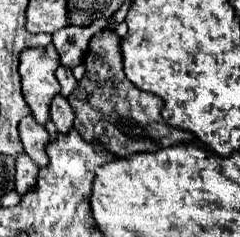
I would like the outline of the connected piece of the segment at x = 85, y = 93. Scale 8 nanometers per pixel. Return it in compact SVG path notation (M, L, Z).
M104 29L90 39L88 49L84 53L84 67L86 73L78 81L78 87L72 91L68 99L76 115L74 129L84 139L100 141L108 151L116 153L118 157L126 157L134 153L152 153L164 147L196 141L190 133L166 125L160 115L162 101L152 93L144 93L136 89L126 79L122 67L120 37L114 31Z

